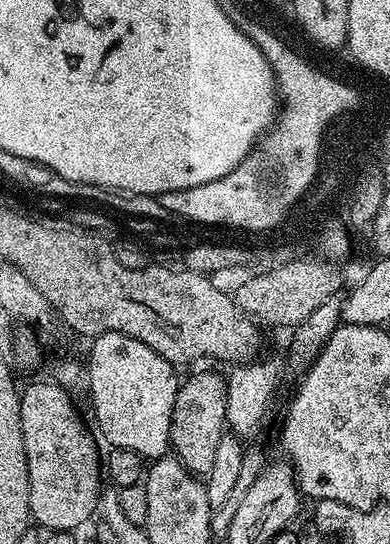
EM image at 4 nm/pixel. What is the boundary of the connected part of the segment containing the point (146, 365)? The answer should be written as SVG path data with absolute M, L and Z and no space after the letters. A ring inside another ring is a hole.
M106 332L93 337L90 348L90 400L94 403L94 420L111 449L123 449L137 454L143 461L153 462L171 451L170 427L172 406L180 383L175 365L170 364L156 350L144 346L128 334Z

